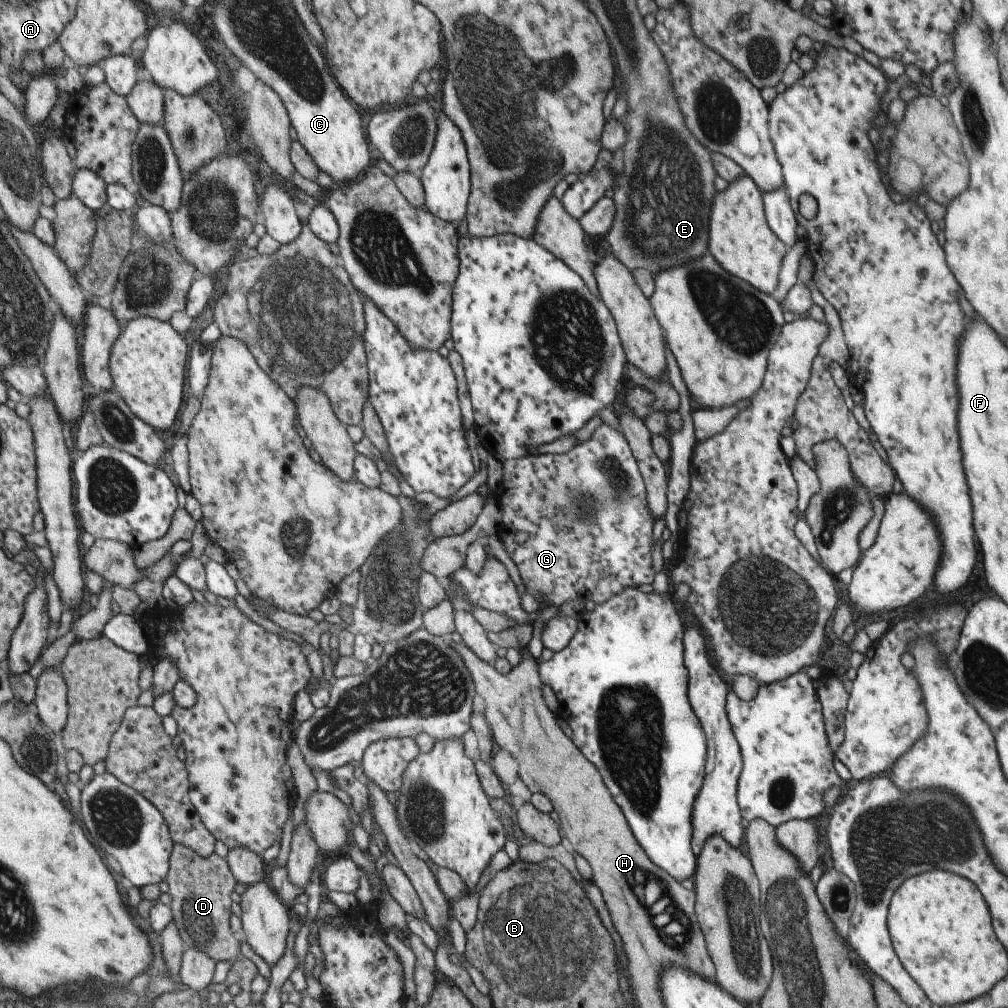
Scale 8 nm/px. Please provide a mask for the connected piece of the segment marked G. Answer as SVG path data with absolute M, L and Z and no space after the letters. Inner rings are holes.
M602 423L587 440L563 453L504 460L493 498L501 511L496 536L517 567L525 590L539 606L559 608L568 600L582 603L590 600L599 606L628 588L653 581L651 528L654 519L645 502L645 488L637 462L619 430ZM581 500L585 500L585 506L595 508L595 512L581 516Z

